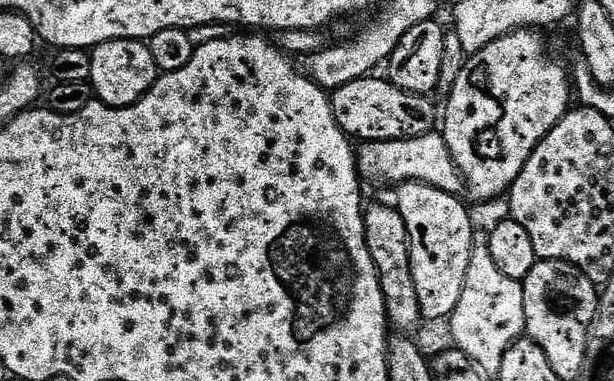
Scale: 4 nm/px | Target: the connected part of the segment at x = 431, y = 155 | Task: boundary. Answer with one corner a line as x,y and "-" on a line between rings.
435,130
420,138
407,140
368,140
359,143
356,148
358,174
363,181
374,184
397,186
415,180
428,186
436,186
448,194
461,197
466,192
466,179
456,166
448,150
448,142
441,131

